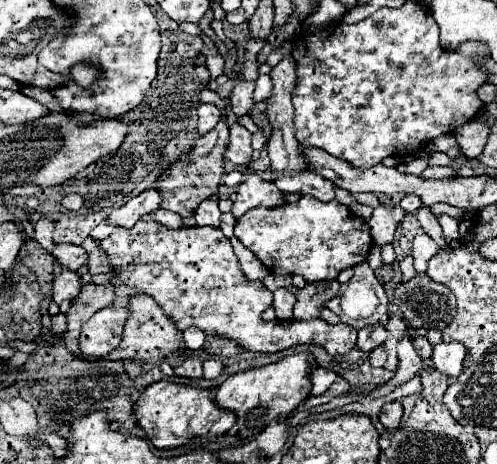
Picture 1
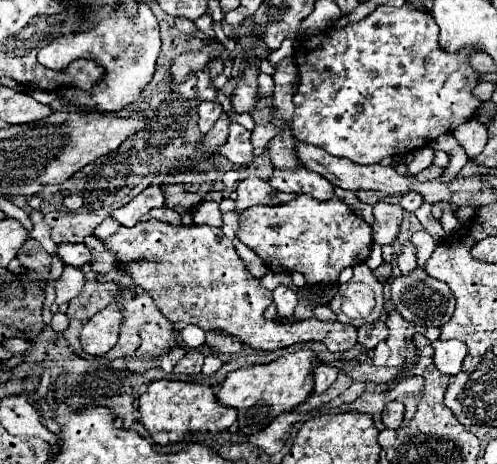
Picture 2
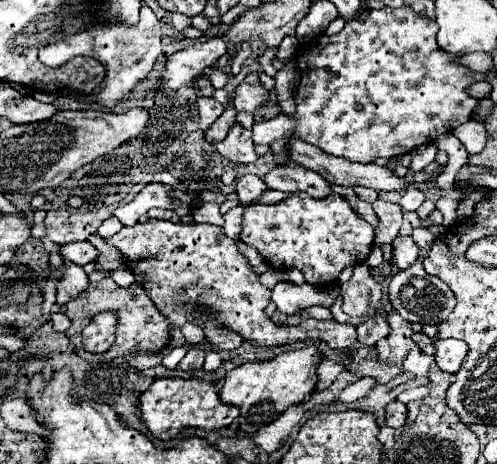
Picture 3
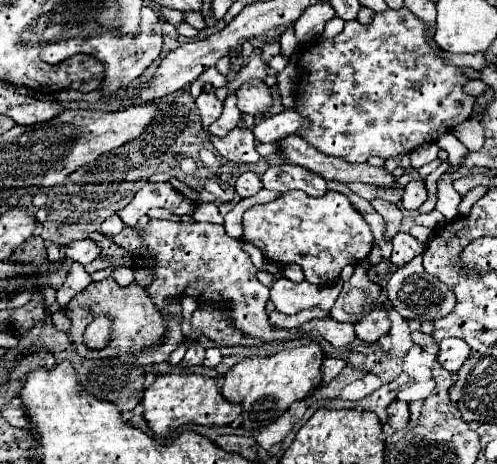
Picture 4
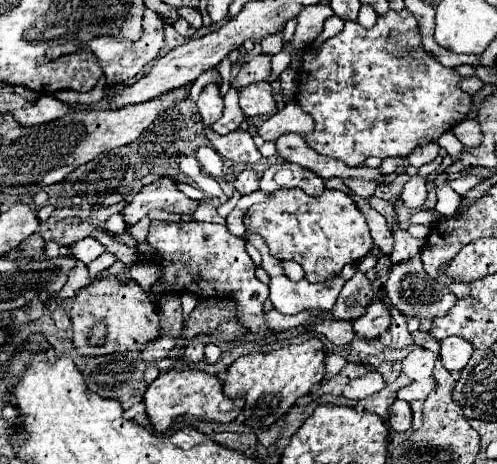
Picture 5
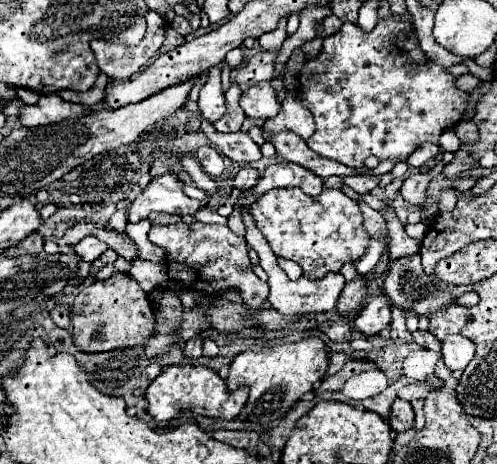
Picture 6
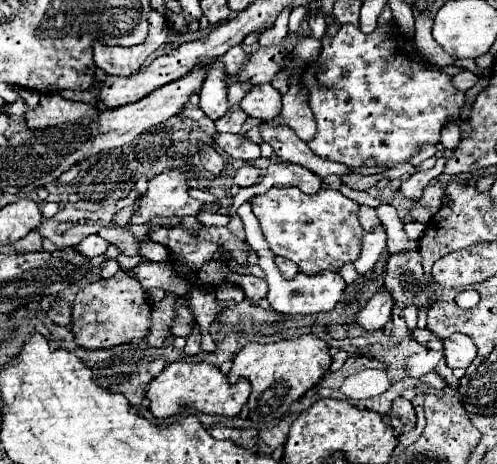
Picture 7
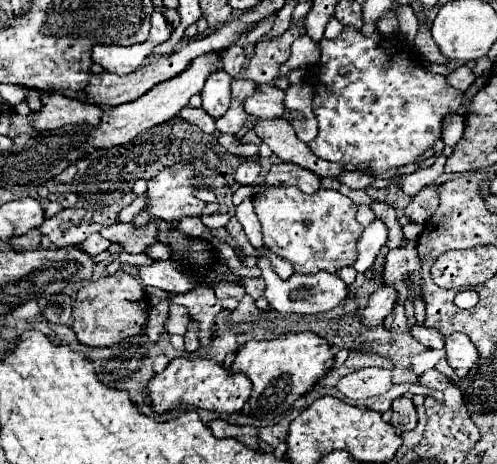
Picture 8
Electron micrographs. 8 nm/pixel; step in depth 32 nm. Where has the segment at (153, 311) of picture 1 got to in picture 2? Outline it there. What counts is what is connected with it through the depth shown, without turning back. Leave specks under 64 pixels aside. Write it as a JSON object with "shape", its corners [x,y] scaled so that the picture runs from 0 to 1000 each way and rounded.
{"shape":[[[270,621],[266,629],[249,629],[237,642],[241,664],[249,668],[249,694],[245,694],[245,716],[237,741],[225,750],[221,763],[213,763],[213,776],[229,772],[254,772],[254,767],[274,767],[274,772],[326,772],[334,767],[346,750],[358,746],[354,733],[354,711],[338,685],[326,681],[326,672],[314,664],[310,647],[298,638],[298,629],[286,629],[282,621]]]}

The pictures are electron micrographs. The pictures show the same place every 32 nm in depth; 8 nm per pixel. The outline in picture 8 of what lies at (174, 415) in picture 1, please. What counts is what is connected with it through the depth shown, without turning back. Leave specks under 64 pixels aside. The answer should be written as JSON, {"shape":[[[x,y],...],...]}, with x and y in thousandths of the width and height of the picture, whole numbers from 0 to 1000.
{"shape":[[[354,772],[346,776],[326,806],[314,806],[298,823],[298,845],[306,862],[306,884],[314,892],[346,888],[346,884],[366,884],[366,879],[410,879],[427,888],[451,888],[451,892],[471,892],[483,888],[491,866],[503,858],[507,828],[495,810],[467,810],[463,797],[451,797],[443,784],[414,776],[414,772],[394,772],[394,776],[374,776],[374,772]]]}

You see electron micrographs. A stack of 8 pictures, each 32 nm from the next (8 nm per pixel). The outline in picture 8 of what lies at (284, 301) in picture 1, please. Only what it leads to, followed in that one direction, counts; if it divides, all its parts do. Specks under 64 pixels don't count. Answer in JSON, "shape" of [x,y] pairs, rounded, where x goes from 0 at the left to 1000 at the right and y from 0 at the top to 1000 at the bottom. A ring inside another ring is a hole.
{"shape":[[[507,427],[491,431],[491,435],[475,448],[475,466],[479,466],[483,483],[491,487],[491,500],[495,500],[495,509],[499,509],[499,522],[503,522],[511,534],[527,539],[535,526],[531,526],[531,517],[527,517],[523,478],[519,478],[511,453],[507,453]],[[527,547],[519,556],[519,578],[527,582],[527,599],[535,603],[535,647],[543,651],[543,664],[584,677],[584,672],[600,672],[600,677],[640,677],[640,672],[660,672],[672,659],[680,659],[684,651],[704,642],[700,616],[688,599],[680,599],[676,591],[664,586],[640,586],[632,595],[612,595],[612,591],[592,591],[579,603],[567,603],[551,582],[543,560]]]}

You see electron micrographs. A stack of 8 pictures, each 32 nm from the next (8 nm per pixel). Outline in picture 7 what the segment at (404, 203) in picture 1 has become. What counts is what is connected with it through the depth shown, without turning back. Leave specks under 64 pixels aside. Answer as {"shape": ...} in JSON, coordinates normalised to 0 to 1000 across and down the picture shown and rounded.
{"shape":[[[881,341],[873,362],[865,362],[865,366],[849,366],[849,371],[837,371],[837,375],[813,384],[813,388],[809,388],[809,401],[805,401],[805,414],[809,414],[821,431],[841,435],[841,431],[849,427],[849,409],[857,405],[857,397],[889,375],[893,353],[897,353],[897,345],[893,345],[893,341]]]}

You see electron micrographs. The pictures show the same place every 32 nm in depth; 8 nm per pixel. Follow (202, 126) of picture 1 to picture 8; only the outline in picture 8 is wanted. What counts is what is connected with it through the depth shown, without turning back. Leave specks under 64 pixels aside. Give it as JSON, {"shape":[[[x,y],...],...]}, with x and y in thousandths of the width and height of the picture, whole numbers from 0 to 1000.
{"shape":[[[447,147],[439,155],[427,155],[427,164],[419,164],[402,207],[406,207],[406,233],[427,254],[451,250],[455,237],[463,233],[463,185],[467,164],[455,159]]]}

